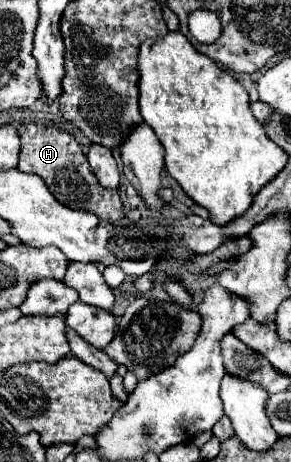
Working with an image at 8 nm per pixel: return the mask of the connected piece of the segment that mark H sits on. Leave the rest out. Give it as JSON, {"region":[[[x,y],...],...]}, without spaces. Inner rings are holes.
{"region":[[[30,123],[30,125],[20,125],[18,135],[22,139],[18,171],[40,175],[48,185],[48,189],[52,191],[52,195],[62,205],[82,209],[82,211],[94,211],[100,219],[110,219],[110,221],[118,221],[124,217],[118,189],[104,189],[102,185],[98,185],[96,175],[88,167],[86,155],[82,153],[80,145],[70,133],[60,131],[56,127]]]}

